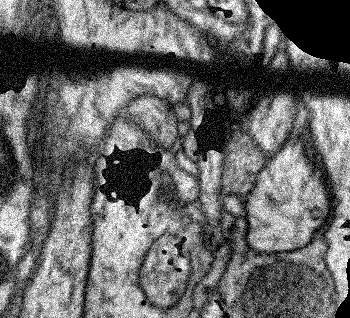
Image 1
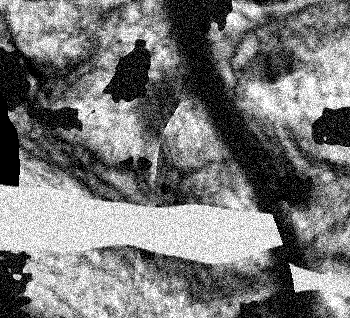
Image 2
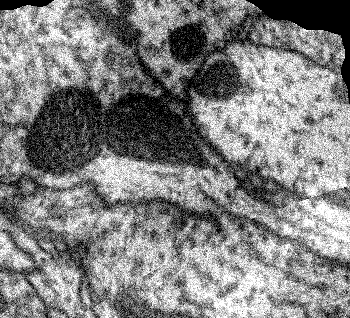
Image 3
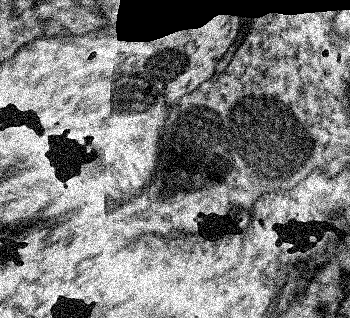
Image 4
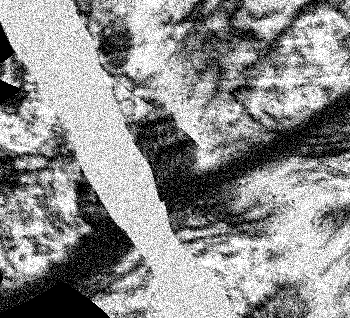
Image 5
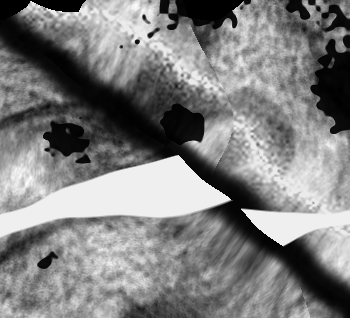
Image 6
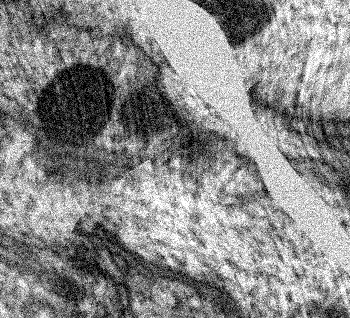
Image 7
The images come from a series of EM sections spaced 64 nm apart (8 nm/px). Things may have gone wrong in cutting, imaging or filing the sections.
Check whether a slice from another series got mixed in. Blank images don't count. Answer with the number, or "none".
1

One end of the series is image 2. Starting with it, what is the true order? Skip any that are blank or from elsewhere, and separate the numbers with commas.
2, 5, 6, 3, 4, 7

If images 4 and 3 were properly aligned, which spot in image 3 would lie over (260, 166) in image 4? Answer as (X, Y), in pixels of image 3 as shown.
(83, 155)

